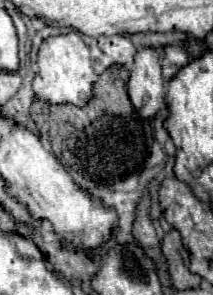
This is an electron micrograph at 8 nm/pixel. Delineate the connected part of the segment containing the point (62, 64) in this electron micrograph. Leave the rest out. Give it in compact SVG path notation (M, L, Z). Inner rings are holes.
M78 31L48 37L38 49L38 67L40 69L32 81L36 97L46 99L48 103L72 103L76 107L84 107L90 101L96 73L92 69L90 49Z

